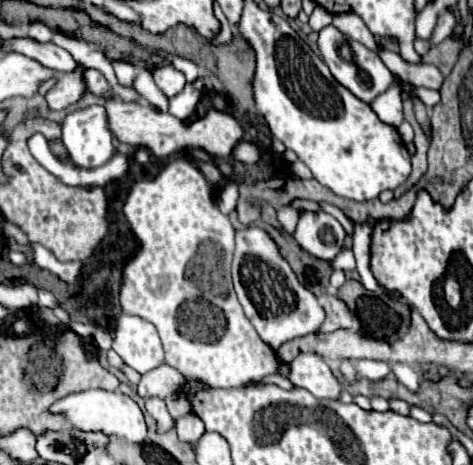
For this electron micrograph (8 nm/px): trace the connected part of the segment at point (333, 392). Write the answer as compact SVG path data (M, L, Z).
M299 354L289 362L287 378L297 388L309 390L315 398L339 398L343 386L331 374L329 364L319 354Z

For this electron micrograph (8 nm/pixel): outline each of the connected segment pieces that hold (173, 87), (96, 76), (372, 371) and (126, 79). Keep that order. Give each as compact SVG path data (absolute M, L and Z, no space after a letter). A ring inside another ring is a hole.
M159 66L159 68L153 68L151 70L153 74L153 80L155 84L165 92L167 98L171 98L173 94L179 94L181 92L181 86L185 86L185 76L175 70L173 66Z
M85 70L85 82L87 82L87 90L91 94L97 94L97 96L105 96L107 90L109 90L109 82L105 80L105 76L97 70Z
M359 360L355 369L359 377L363 377L371 381L389 373L389 368L385 363L373 360Z
M113 62L117 80L121 86L131 86L135 80L135 66L129 66L129 62Z

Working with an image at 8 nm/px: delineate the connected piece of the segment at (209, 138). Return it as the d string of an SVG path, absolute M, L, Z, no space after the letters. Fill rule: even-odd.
M119 98L105 102L105 108L109 114L111 132L117 136L117 140L131 144L131 146L137 146L137 148L143 146L151 154L155 154L157 158L167 158L167 156L173 156L181 150L191 150L191 148L201 148L209 156L225 158L225 156L231 156L235 144L243 136L241 124L231 114L219 112L215 108L209 110L203 118L197 118L189 124L175 118L169 112L155 112L151 106L137 104L137 102L123 102Z

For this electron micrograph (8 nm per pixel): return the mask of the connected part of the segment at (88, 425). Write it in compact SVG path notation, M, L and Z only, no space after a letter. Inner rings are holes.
M85 390L85 392L77 392L71 394L59 402L53 404L53 412L65 412L69 422L81 430L91 430L91 432L103 432L107 436L119 436L125 438L129 442L145 442L147 440L147 424L145 424L145 416L143 410L139 408L139 404L129 398L127 394L115 390Z

